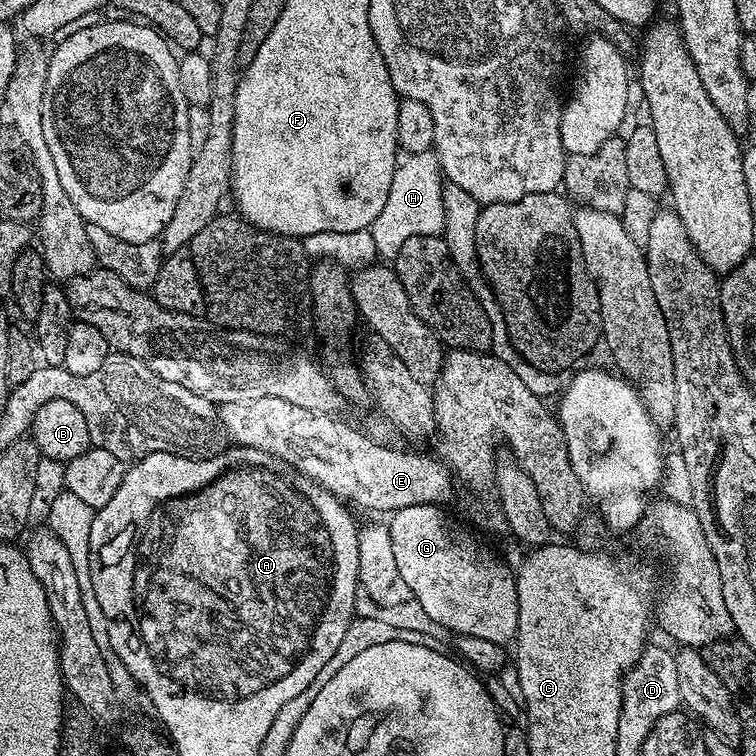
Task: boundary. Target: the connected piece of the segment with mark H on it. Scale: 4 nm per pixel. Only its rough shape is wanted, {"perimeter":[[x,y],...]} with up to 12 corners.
{"perimeter":[[432,152],[397,163],[370,229],[377,257],[443,233],[444,183]]}

